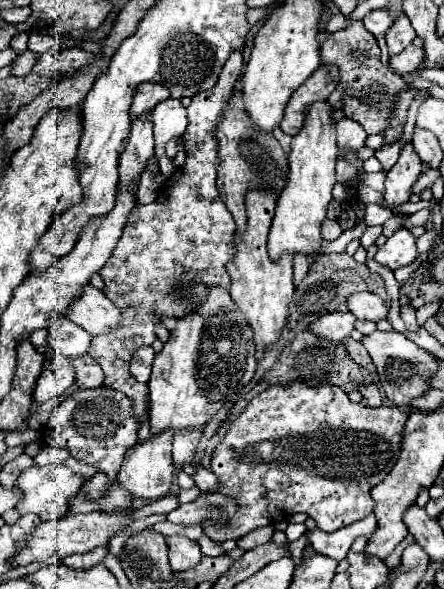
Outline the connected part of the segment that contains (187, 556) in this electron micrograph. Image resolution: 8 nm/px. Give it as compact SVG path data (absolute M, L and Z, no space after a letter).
M168 536L166 544L168 544L168 558L172 572L196 566L202 556L200 546L194 540L188 540L186 536Z

